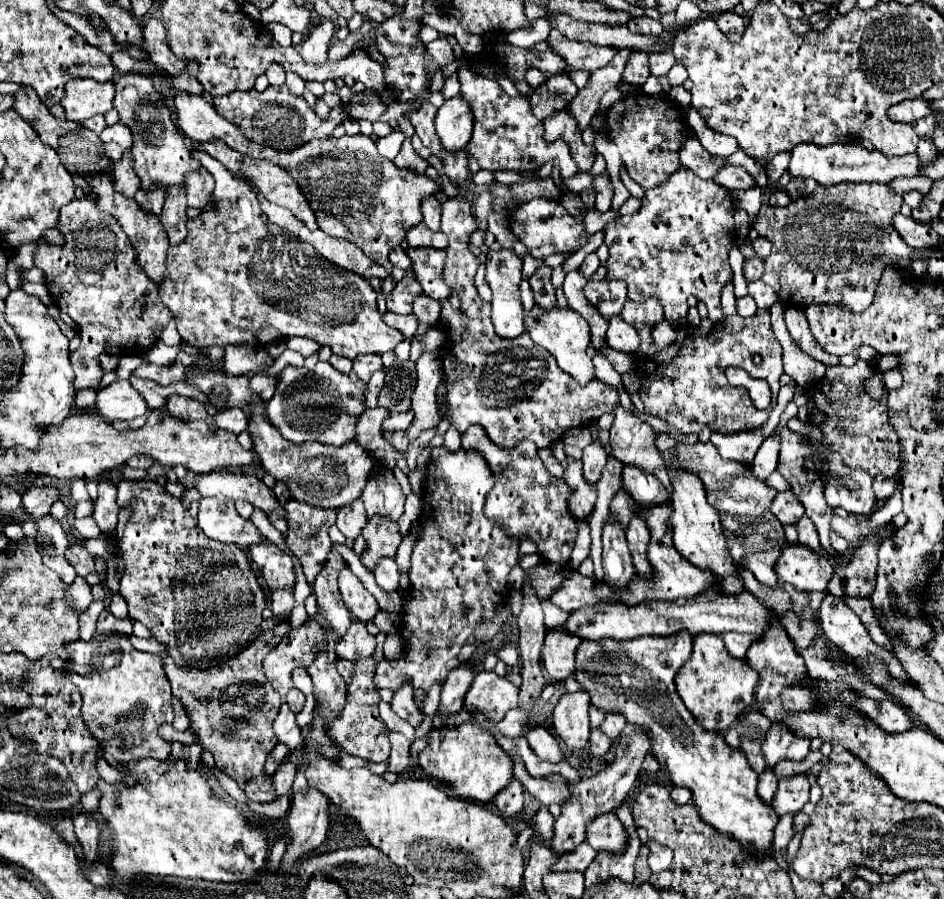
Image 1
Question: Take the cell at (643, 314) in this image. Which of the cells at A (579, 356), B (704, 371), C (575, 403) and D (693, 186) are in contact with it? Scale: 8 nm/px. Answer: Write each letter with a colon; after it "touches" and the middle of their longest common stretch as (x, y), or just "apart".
A: apart
B: touches (643, 325)
C: apart
D: touches (646, 300)

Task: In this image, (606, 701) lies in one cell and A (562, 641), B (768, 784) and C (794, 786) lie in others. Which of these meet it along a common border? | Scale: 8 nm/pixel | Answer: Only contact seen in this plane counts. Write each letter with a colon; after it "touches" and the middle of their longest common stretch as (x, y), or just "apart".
A: touches (575, 658)
B: touches (757, 792)
C: touches (774, 809)

